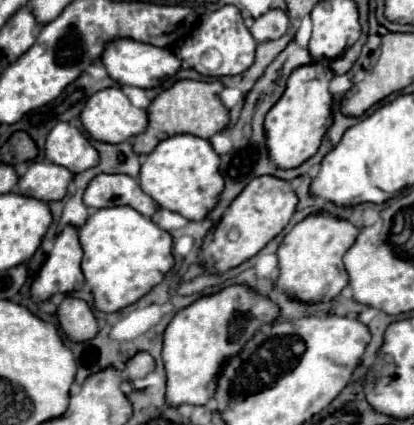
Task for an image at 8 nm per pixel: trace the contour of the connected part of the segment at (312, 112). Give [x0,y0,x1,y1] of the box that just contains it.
[266,62,332,168]

